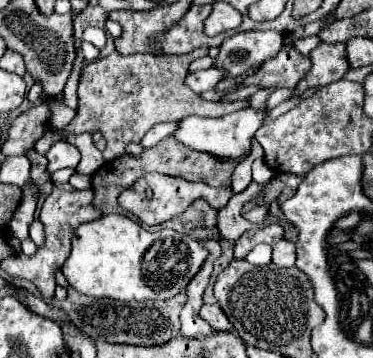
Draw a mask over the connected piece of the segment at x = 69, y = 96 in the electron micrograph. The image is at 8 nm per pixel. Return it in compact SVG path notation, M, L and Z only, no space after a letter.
M77 49L76 59L74 60L74 65L72 72L67 80L66 86L64 87L62 94L64 94L64 103L68 105L71 109L77 111L78 107L78 97L77 97L77 85L79 82L82 62L84 56L80 49Z

